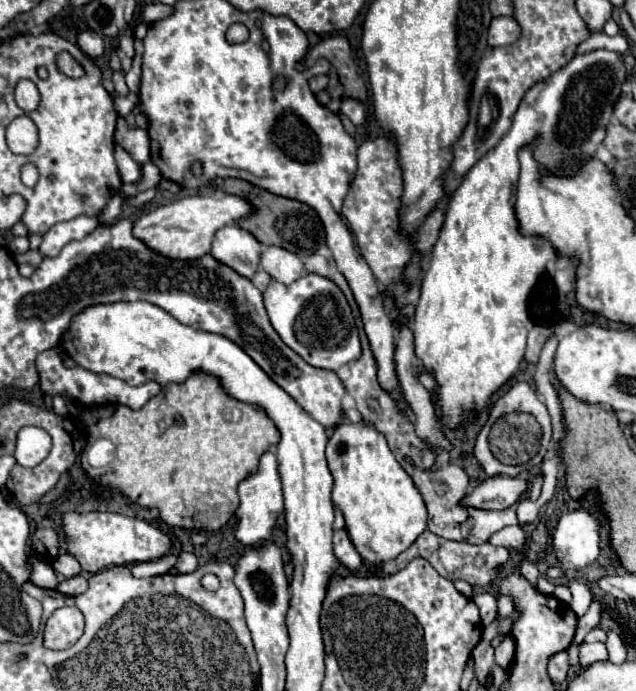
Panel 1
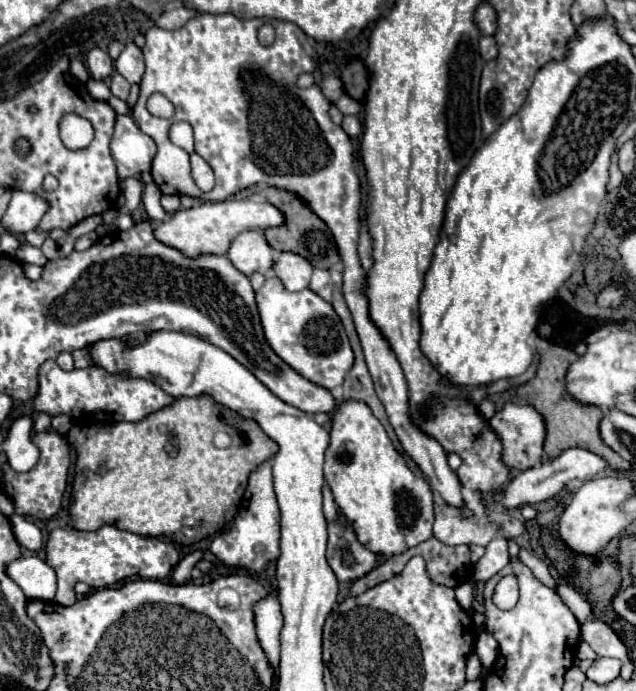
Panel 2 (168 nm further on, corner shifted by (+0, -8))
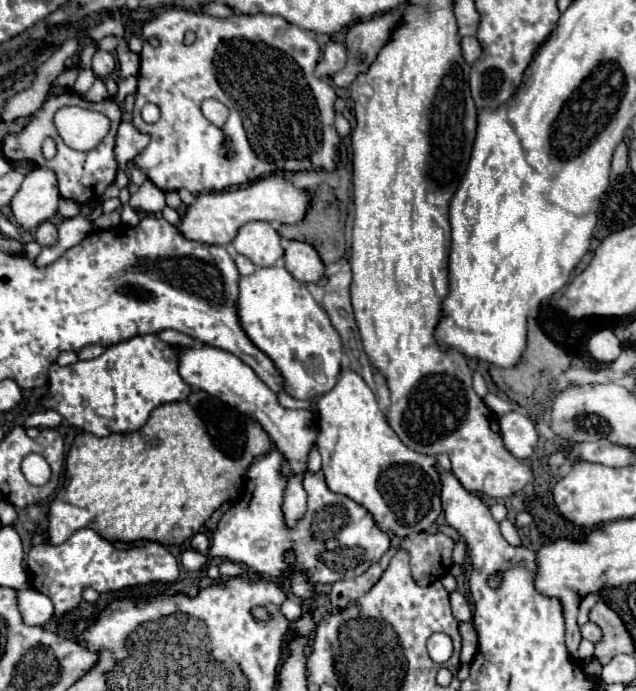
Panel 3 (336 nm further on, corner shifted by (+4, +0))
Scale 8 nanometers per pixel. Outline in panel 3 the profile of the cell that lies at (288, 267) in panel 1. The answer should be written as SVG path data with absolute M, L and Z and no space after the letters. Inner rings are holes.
M285 240L285 266L299 282L319 282L325 274L325 264L311 244Z

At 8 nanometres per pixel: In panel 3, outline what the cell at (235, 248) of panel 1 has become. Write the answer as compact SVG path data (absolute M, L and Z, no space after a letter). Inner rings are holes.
M269 222L245 224L233 240L233 248L247 256L257 268L273 266L283 256L281 236Z

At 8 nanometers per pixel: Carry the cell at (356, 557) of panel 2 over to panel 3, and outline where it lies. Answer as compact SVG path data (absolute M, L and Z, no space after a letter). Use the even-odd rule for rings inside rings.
M271 450L259 456L247 472L243 496L247 496L229 508L213 532L209 556L219 556L231 562L245 564L257 574L271 578L293 572L295 568L309 572L313 584L333 584L337 580L353 580L369 570L391 546L391 536L377 526L369 510L347 496L335 494L327 488L321 472L303 472L303 488L307 492L305 516L289 528L283 516L283 494L287 478L281 472L285 456L279 450ZM293 552L295 562L287 564L285 554Z

